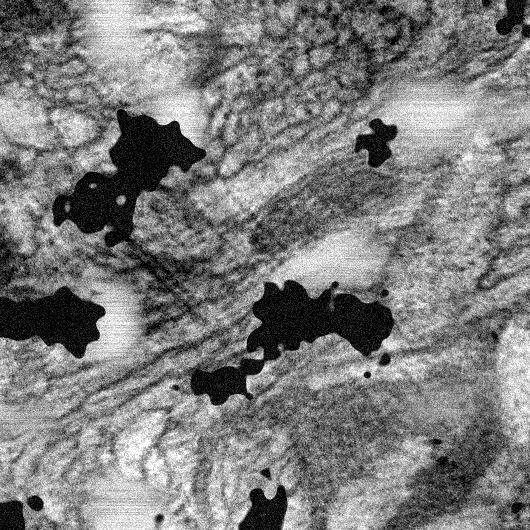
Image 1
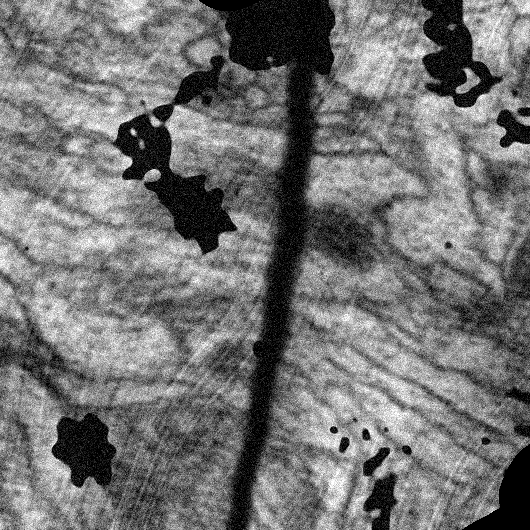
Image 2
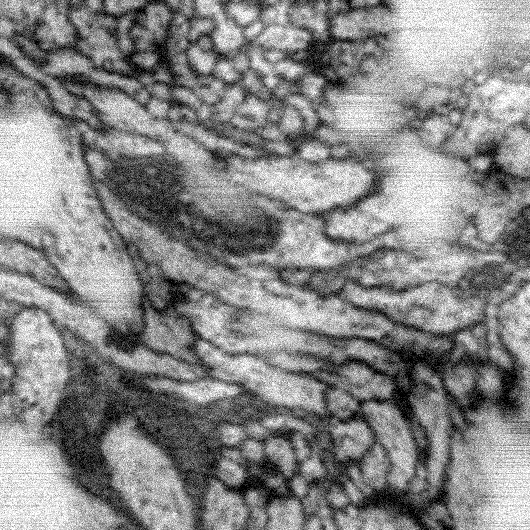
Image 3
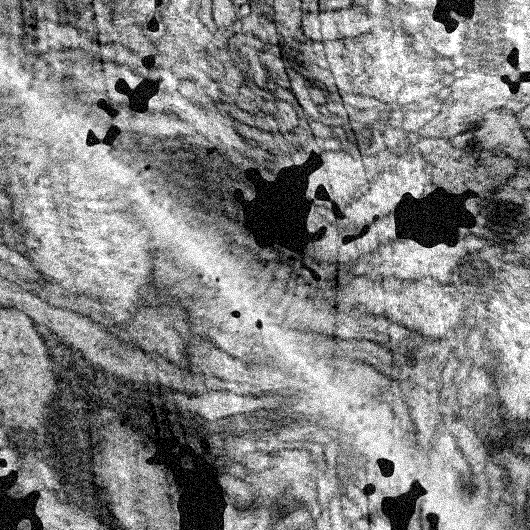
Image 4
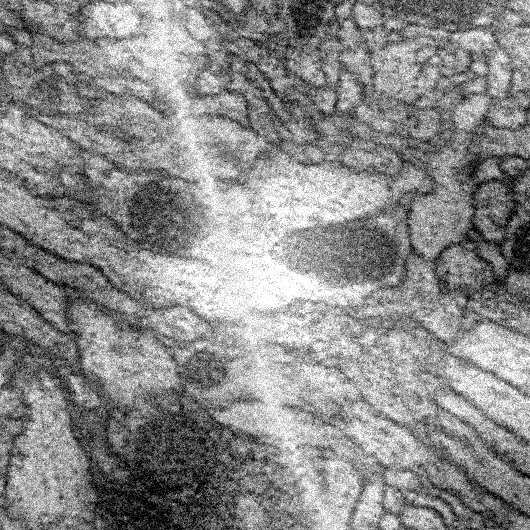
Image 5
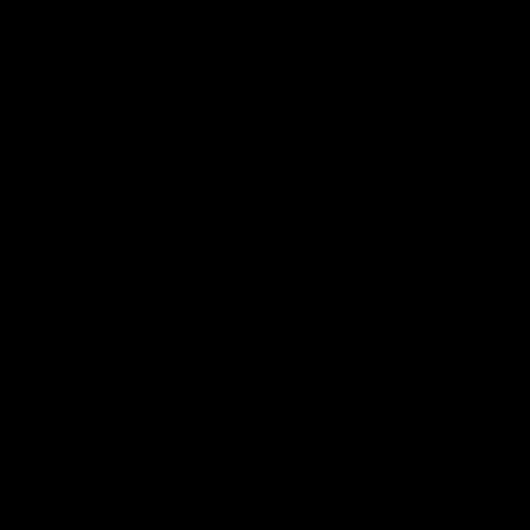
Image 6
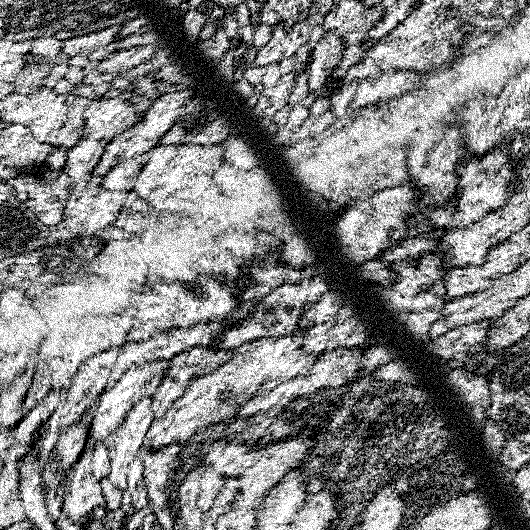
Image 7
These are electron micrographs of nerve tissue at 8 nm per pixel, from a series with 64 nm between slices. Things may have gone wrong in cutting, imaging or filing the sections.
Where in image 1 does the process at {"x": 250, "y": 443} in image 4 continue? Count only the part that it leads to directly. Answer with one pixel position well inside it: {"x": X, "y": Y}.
{"x": 281, "y": 440}

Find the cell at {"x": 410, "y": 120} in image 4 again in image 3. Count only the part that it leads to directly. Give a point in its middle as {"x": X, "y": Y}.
{"x": 433, "y": 133}

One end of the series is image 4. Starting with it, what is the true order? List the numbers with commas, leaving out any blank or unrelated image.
4, 3, 1, 7, 2, 5

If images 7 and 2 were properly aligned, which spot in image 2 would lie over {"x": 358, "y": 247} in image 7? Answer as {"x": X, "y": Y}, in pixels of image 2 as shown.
{"x": 117, "y": 209}

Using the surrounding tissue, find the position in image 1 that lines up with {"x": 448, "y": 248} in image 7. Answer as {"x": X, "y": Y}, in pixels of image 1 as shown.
{"x": 491, "y": 211}

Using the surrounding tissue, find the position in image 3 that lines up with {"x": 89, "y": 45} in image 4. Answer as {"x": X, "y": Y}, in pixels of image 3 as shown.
{"x": 96, "y": 70}

